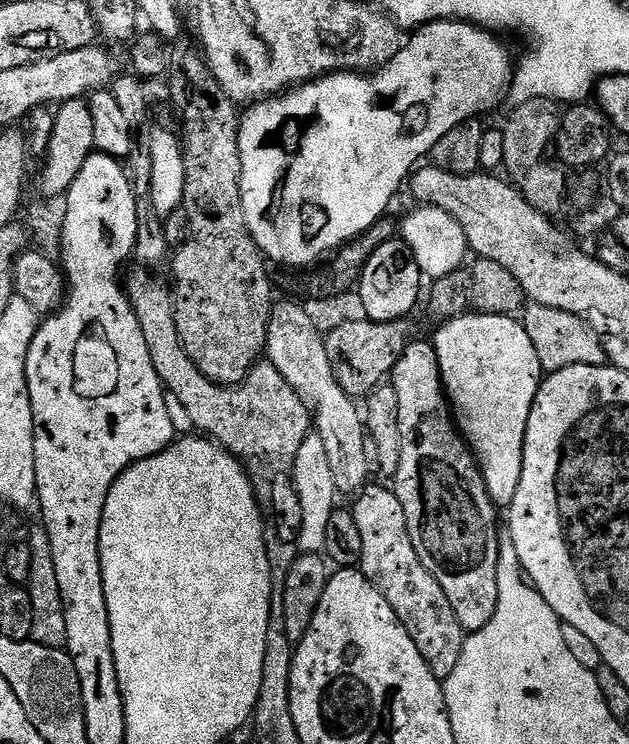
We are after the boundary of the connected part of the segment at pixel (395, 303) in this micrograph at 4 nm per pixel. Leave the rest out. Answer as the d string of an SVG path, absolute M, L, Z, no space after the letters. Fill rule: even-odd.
M395 238L380 244L369 255L358 281L358 291L362 296L363 305L366 306L368 319L374 323L386 323L410 317L412 307L422 300L420 280L422 281L420 267L416 265L412 251L403 239Z

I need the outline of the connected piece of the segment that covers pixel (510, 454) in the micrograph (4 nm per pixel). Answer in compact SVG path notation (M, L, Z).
M485 312L456 316L443 321L434 337L440 377L460 435L468 443L476 465L480 467L486 490L497 509L512 507L514 494L518 494L518 482L522 480L522 458L524 457L524 435L534 398L546 373L538 360L537 351L530 342L521 321L510 316L491 316Z

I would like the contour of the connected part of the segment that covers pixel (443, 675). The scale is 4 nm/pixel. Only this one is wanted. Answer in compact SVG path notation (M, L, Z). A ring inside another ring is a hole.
M375 482L365 486L355 500L356 505L351 505L350 511L362 533L359 571L374 585L378 594L390 602L390 610L398 614L398 622L402 622L406 634L414 638L414 646L418 646L422 662L426 662L441 681L450 678L450 674L454 674L454 666L458 666L458 658L462 658L466 633L458 622L458 614L454 614L454 606L450 606L450 598L446 598L446 590L442 590L442 586L438 586L438 578L422 566L422 558L418 558L418 550L414 550L414 542L410 542L402 502L398 502L391 487L383 488Z

